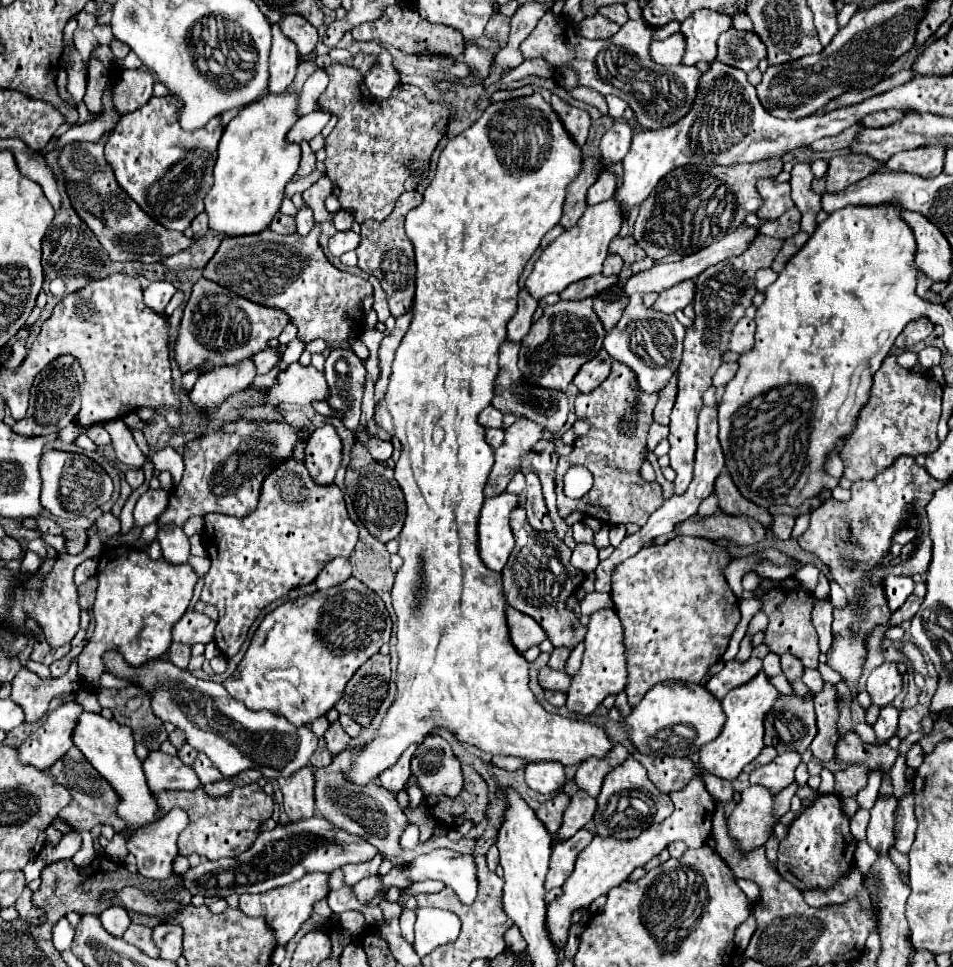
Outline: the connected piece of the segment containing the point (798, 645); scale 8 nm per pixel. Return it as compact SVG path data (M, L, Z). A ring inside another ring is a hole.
M799 582L786 586L789 587L761 587L759 591L755 591L757 599L763 601L763 613L767 613L767 617L769 617L765 643L769 645L769 649L773 653L777 653L777 655L791 653L797 659L801 659L801 663L805 667L817 669L819 643L817 643L815 627L811 625L811 607L813 607L813 601L815 601L813 593L805 591Z

